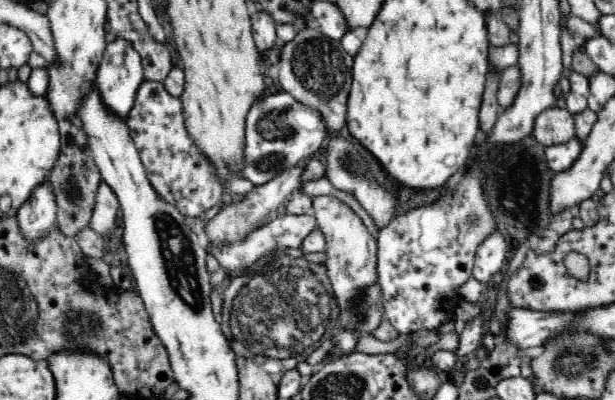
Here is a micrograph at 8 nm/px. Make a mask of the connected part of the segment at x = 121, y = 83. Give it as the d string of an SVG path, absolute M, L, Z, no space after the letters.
M116 37L106 45L105 53L96 72L97 89L101 91L108 108L124 120L133 106L134 96L144 78L144 70L139 52L125 38Z

